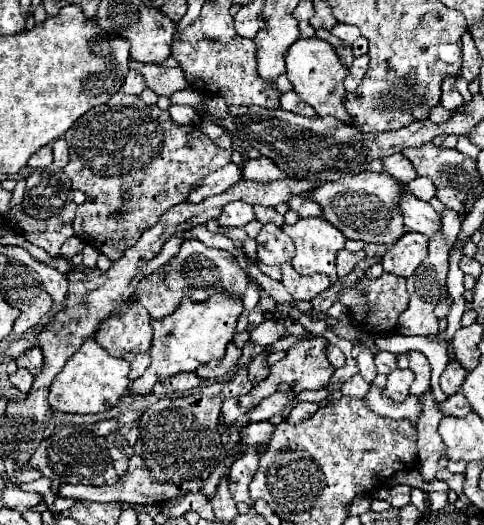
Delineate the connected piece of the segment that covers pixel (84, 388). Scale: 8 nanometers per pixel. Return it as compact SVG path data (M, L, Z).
M84 339L80 349L66 361L62 371L54 377L48 403L52 409L64 413L98 413L114 407L128 391L130 365L124 359L108 355L94 339Z

